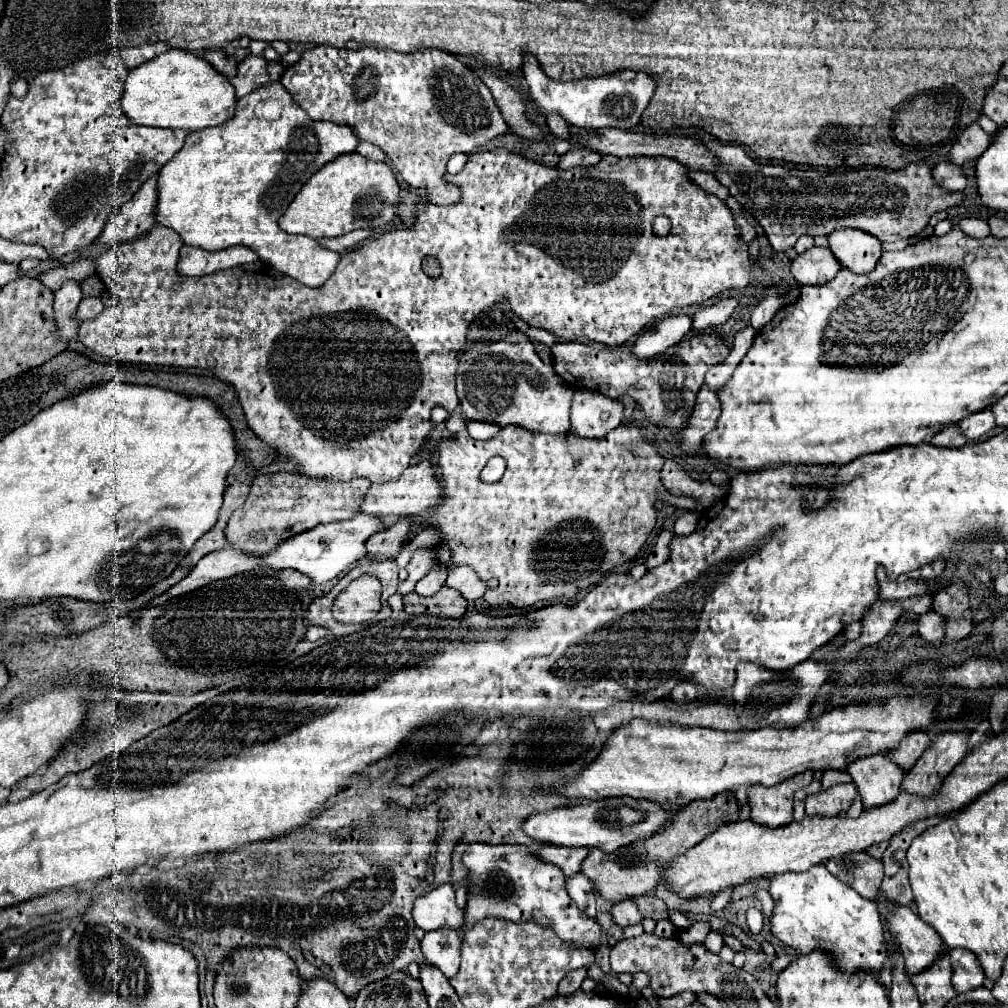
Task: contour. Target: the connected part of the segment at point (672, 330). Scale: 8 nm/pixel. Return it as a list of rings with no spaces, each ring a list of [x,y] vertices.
[[[679,314],[669,316],[645,330],[633,344],[633,354],[641,360],[663,354],[667,348],[681,342],[681,338],[691,330],[691,316]]]

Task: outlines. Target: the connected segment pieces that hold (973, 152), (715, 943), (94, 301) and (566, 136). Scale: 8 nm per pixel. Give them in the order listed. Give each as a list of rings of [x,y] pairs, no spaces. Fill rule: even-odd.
[[[971,124],[961,132],[961,138],[951,146],[947,158],[949,162],[955,162],[957,166],[961,166],[967,160],[979,158],[989,146],[989,140],[991,140],[989,134],[985,134],[979,124]]]
[[[711,930],[703,944],[707,946],[707,950],[711,950],[711,952],[719,952],[719,950],[723,948],[723,944],[725,944],[725,934],[719,932],[719,930]]]
[[[99,298],[82,299],[77,308],[77,318],[81,321],[95,318],[104,309],[104,305]]]
[[[549,116],[547,124],[551,128],[551,132],[561,138],[561,140],[571,140],[571,126],[565,120],[559,120],[559,116]]]

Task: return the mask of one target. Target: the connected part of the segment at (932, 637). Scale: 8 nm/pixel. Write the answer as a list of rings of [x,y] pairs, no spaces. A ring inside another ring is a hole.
[[[933,610],[931,612],[925,612],[919,616],[919,626],[917,626],[917,632],[929,640],[929,642],[935,642],[935,644],[941,644],[941,640],[945,638],[945,630],[947,630],[947,622],[945,618],[939,614],[935,614]]]

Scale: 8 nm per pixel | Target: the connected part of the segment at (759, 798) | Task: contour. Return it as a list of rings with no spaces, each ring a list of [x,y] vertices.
[[[807,770],[775,786],[749,786],[747,796],[751,804],[751,820],[771,828],[789,824],[793,820],[793,794],[797,788],[807,786],[811,780],[813,772]]]

